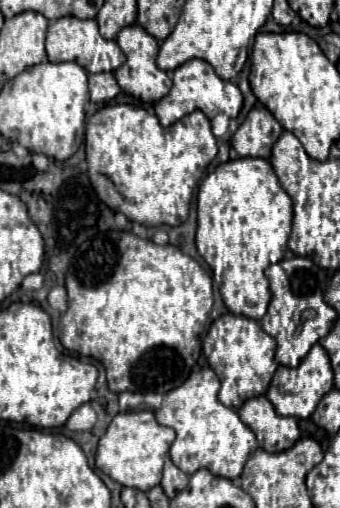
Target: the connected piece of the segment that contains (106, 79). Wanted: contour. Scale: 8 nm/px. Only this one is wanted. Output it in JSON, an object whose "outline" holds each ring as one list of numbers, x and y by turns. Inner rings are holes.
{"outline":[[113,73,89,75,89,93,91,93,93,103,111,101,119,93,119,85,117,85]]}

